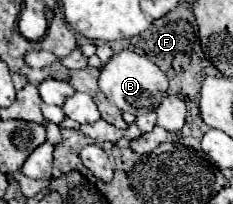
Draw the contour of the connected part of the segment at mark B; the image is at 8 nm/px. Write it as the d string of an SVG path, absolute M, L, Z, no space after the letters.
M122 50L122 52L114 54L108 64L104 64L104 68L100 72L100 78L98 78L98 86L100 86L102 94L112 104L116 104L122 112L130 112L134 116L140 116L140 114L156 110L160 106L160 102L166 98L168 78L146 56L138 56L132 50Z

